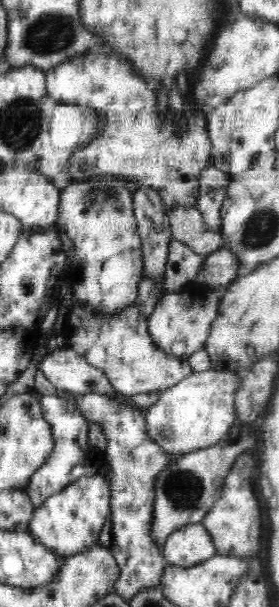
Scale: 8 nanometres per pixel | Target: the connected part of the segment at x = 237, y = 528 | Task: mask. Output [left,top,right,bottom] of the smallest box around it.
[201,452,262,558]

